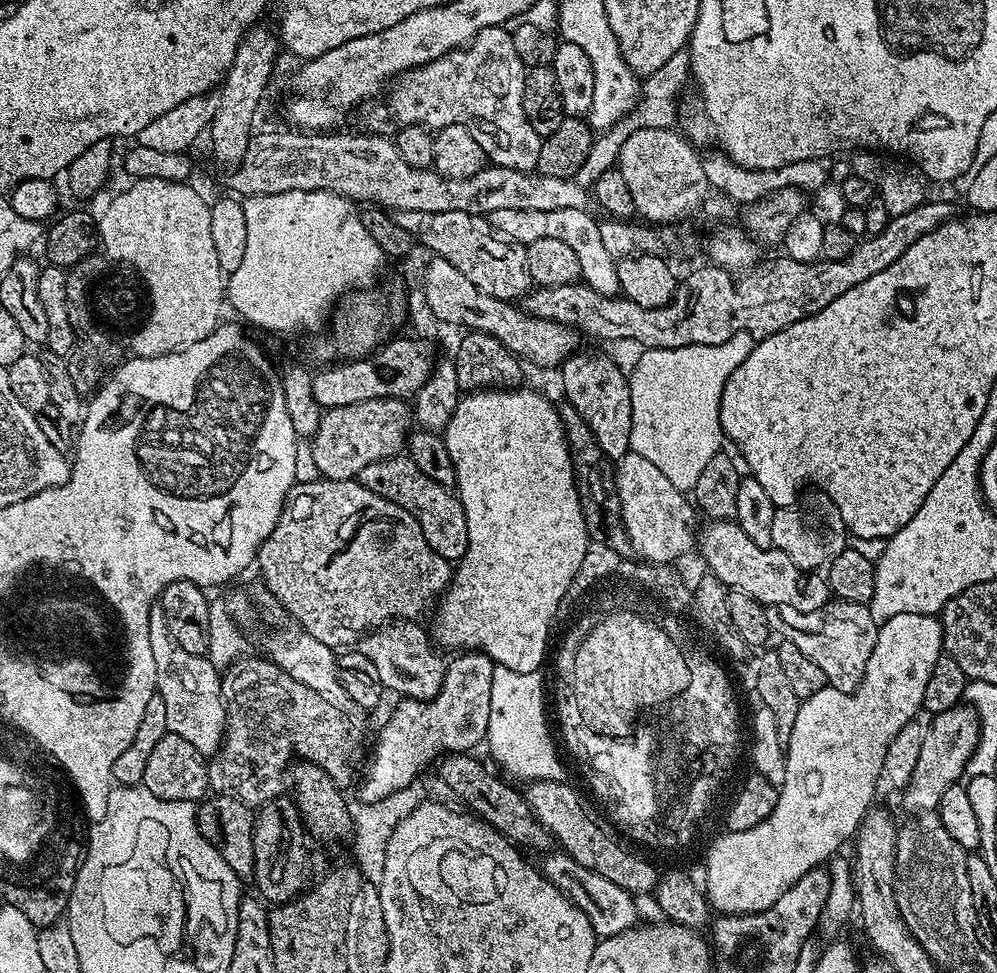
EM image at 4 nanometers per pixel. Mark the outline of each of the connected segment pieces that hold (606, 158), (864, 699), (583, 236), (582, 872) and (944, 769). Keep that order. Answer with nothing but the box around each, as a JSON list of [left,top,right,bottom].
[[574,49,690,189],[706,614,944,916],[486,210,620,296],[541,852,640,937],[902,706,980,814]]

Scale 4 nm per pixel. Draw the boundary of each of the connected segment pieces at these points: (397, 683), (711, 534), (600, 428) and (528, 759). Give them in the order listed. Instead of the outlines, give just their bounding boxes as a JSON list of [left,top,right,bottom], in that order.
[[358,620,446,700],[698,519,830,612],[559,350,633,462],[490,664,564,782]]

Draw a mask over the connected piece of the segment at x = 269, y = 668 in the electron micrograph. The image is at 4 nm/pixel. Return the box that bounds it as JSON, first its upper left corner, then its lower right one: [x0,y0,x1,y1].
[208,658,366,806]

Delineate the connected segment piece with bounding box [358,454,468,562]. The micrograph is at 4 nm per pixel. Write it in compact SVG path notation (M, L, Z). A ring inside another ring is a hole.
M397 454L370 462L370 466L362 466L358 479L362 486L366 486L366 490L378 494L378 498L386 498L386 502L394 502L394 506L402 506L402 510L414 514L434 554L442 554L442 558L453 562L464 557L468 545L468 519L464 507L460 505L459 495L434 482L434 478L422 474L422 470L418 470L418 466L414 466L407 455Z

